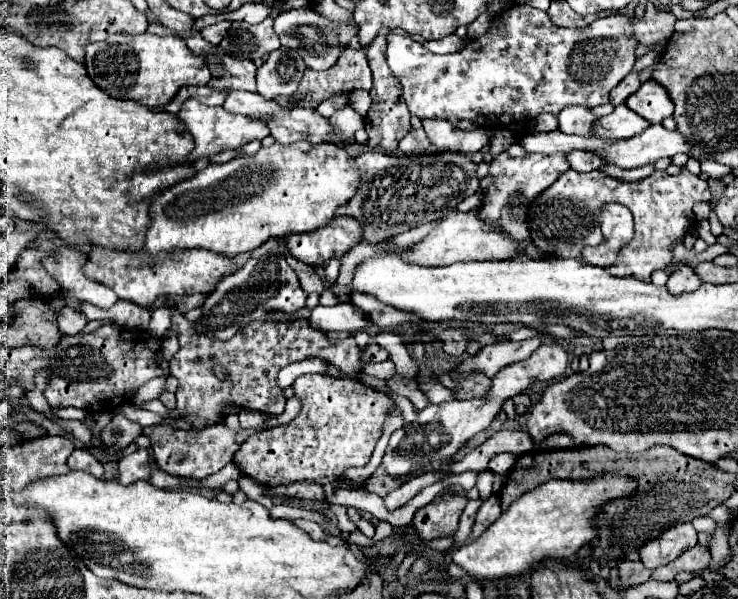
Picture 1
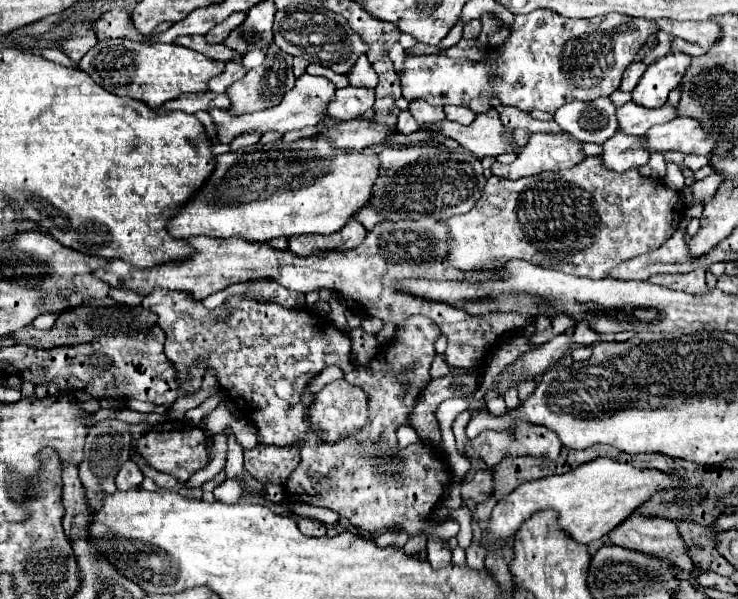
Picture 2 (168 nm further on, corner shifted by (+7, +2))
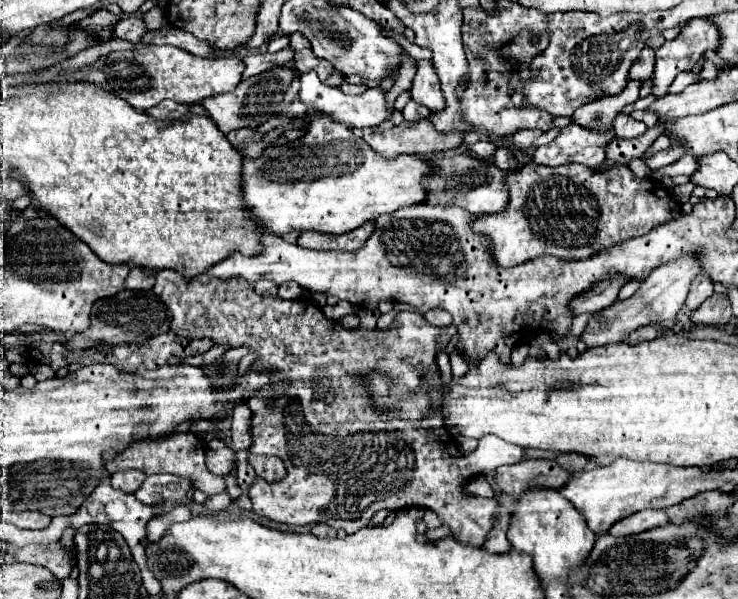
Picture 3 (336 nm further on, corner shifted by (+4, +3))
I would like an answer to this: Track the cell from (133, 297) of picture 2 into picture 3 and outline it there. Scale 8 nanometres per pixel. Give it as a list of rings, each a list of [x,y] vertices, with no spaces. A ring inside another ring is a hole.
[[[134,267],[126,279],[126,289],[130,291],[150,291],[154,285],[154,275],[140,267]]]

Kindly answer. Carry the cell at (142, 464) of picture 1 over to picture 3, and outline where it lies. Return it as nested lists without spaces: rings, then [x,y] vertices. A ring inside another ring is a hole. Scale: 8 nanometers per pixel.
[[[130,469],[130,471],[116,471],[112,475],[112,485],[116,489],[122,489],[122,491],[128,491],[128,493],[134,493],[142,483],[144,483],[146,475],[138,469]]]

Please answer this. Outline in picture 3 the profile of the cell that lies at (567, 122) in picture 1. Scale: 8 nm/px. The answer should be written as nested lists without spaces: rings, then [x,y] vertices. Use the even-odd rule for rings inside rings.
[[[628,81],[624,91],[614,97],[600,97],[596,101],[590,101],[582,107],[578,107],[572,115],[572,121],[580,127],[586,127],[590,131],[612,131],[616,115],[630,103],[638,99],[638,81]]]

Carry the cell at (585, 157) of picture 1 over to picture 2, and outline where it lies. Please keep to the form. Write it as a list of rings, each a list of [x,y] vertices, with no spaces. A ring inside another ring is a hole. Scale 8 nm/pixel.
[[[617,132],[609,142],[603,144],[603,164],[611,170],[629,170],[639,168],[649,162],[649,148],[643,136],[631,136]]]

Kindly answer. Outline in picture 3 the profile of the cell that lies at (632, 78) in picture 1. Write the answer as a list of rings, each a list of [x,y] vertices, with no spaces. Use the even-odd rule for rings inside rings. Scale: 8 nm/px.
[[[644,47],[638,59],[630,67],[630,79],[646,83],[652,77],[652,69],[654,69],[654,51]]]

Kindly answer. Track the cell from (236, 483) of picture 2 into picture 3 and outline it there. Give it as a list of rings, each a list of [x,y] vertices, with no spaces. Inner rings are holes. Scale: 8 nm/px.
[[[222,491],[220,495],[212,495],[212,497],[208,497],[204,505],[206,505],[210,511],[222,511],[222,509],[228,507],[228,503],[230,503],[230,495],[228,495],[226,491]]]

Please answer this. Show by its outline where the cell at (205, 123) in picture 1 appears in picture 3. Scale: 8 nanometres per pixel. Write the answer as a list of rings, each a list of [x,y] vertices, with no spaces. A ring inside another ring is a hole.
[[[308,71],[300,75],[300,91],[298,91],[298,101],[302,105],[306,105],[306,115],[310,117],[312,113],[320,113],[326,115],[346,127],[372,127],[372,125],[380,125],[382,121],[390,119],[392,109],[386,109],[384,105],[384,91],[376,89],[368,89],[362,95],[346,95],[342,93],[338,87],[330,87],[326,83],[322,83],[316,75],[316,71]]]

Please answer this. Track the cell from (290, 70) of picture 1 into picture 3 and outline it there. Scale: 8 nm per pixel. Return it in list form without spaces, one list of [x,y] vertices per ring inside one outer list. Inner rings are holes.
[[[272,67],[270,71],[264,71],[262,75],[254,75],[250,79],[244,79],[238,83],[238,87],[230,93],[206,97],[202,105],[218,125],[222,133],[230,133],[232,129],[242,129],[242,127],[258,127],[268,121],[268,117],[276,111],[276,105],[282,101],[286,89],[294,81],[294,71],[290,67]]]

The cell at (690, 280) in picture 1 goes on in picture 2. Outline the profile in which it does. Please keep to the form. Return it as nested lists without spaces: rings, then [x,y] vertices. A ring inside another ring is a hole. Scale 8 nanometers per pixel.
[[[697,268],[689,274],[655,274],[649,278],[651,284],[667,286],[671,290],[681,290],[687,294],[705,294],[707,284],[705,284],[705,268]]]

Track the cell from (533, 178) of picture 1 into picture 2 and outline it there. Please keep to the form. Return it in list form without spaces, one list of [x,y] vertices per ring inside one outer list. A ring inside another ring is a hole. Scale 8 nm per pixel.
[[[537,132],[531,136],[529,144],[521,150],[515,162],[501,164],[495,162],[491,166],[493,174],[505,178],[521,178],[535,176],[545,170],[565,170],[580,163],[585,154],[581,142],[571,138],[569,134],[545,134]]]

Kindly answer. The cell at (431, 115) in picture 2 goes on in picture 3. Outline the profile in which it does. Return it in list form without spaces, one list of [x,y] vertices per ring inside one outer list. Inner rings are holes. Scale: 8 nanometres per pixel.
[[[418,61],[418,73],[414,77],[410,93],[416,103],[426,105],[432,113],[438,113],[444,109],[446,103],[444,103],[440,81],[438,81],[432,61]]]

